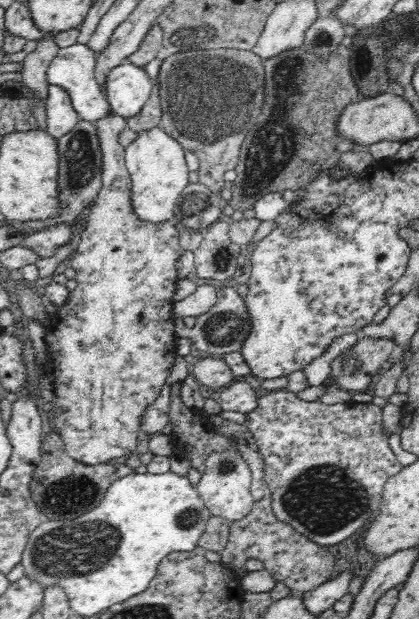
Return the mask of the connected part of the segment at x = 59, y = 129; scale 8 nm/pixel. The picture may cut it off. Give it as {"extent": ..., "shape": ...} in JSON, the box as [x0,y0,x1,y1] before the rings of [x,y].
{"extent":[46,84,81,140],"shape":[[[49,84],[46,98],[47,133],[58,140],[71,132],[81,122],[74,111],[70,95],[62,87]]]}

